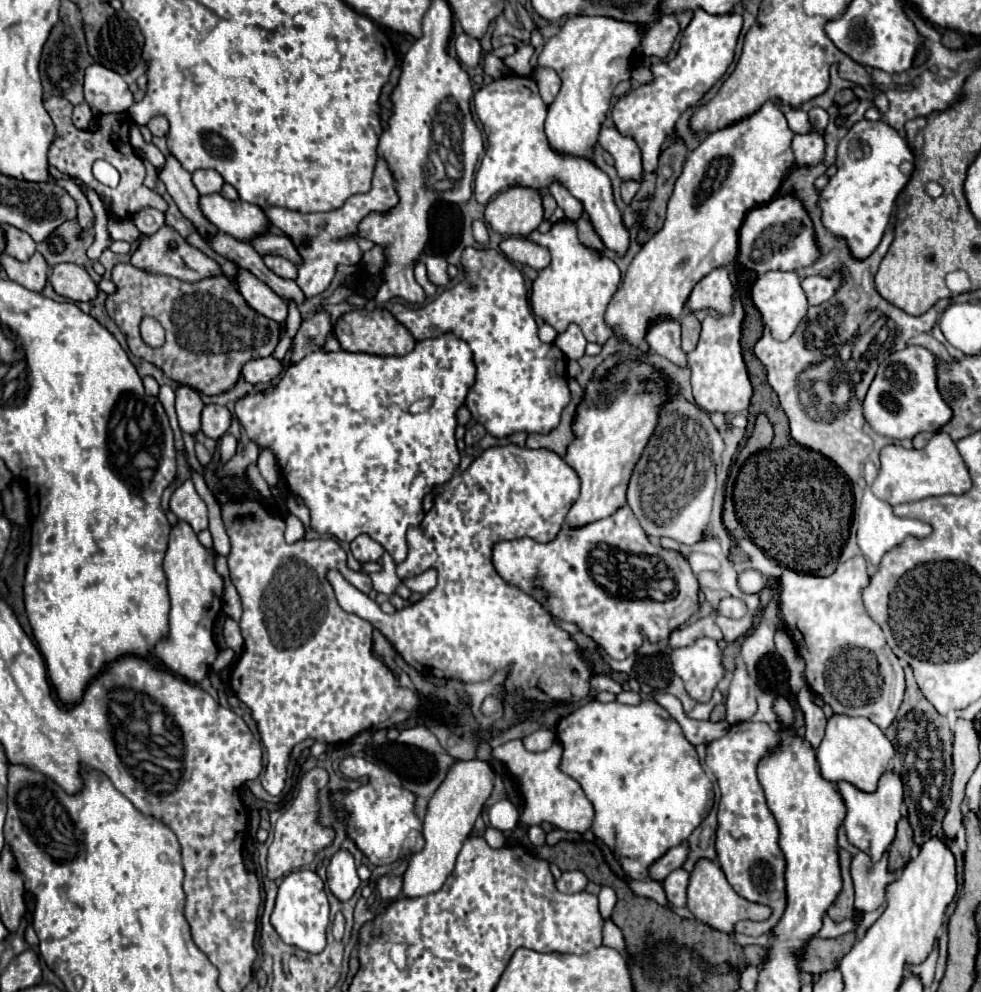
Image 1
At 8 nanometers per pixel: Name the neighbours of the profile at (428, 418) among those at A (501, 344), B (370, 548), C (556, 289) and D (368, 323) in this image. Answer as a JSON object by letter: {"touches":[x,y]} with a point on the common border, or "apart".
{"A":{"touches":[471,356]},"B":{"touches":[371,538]},"C":"apart","D":{"touches":[379,354]}}

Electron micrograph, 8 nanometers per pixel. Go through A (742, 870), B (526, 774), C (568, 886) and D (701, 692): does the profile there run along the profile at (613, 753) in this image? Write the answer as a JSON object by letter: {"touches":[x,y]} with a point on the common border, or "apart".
{"A":{"touches":[712,778]},"B":{"touches":[576,781]},"C":"apart","D":"apart"}

